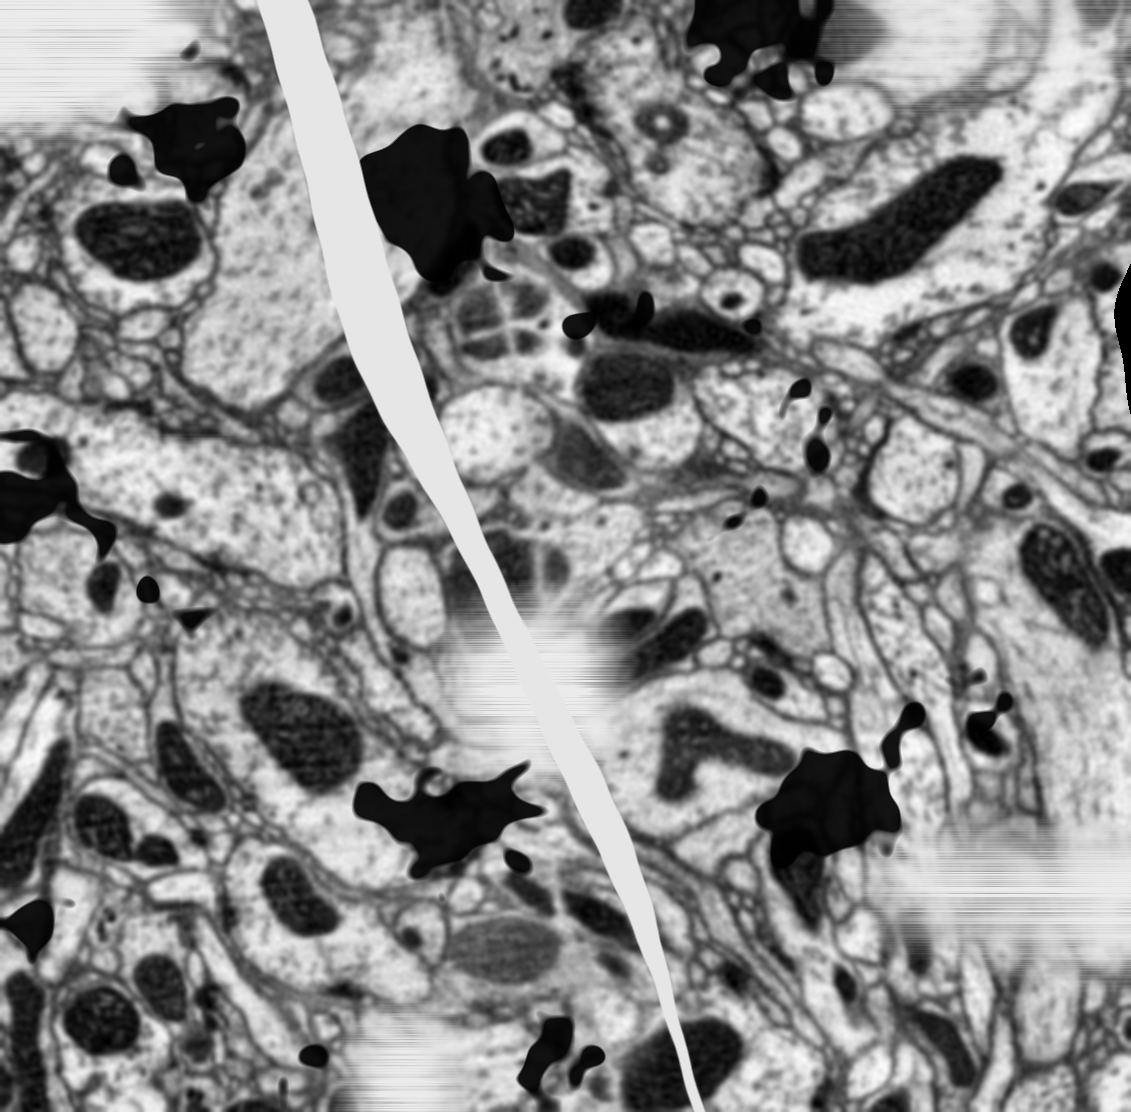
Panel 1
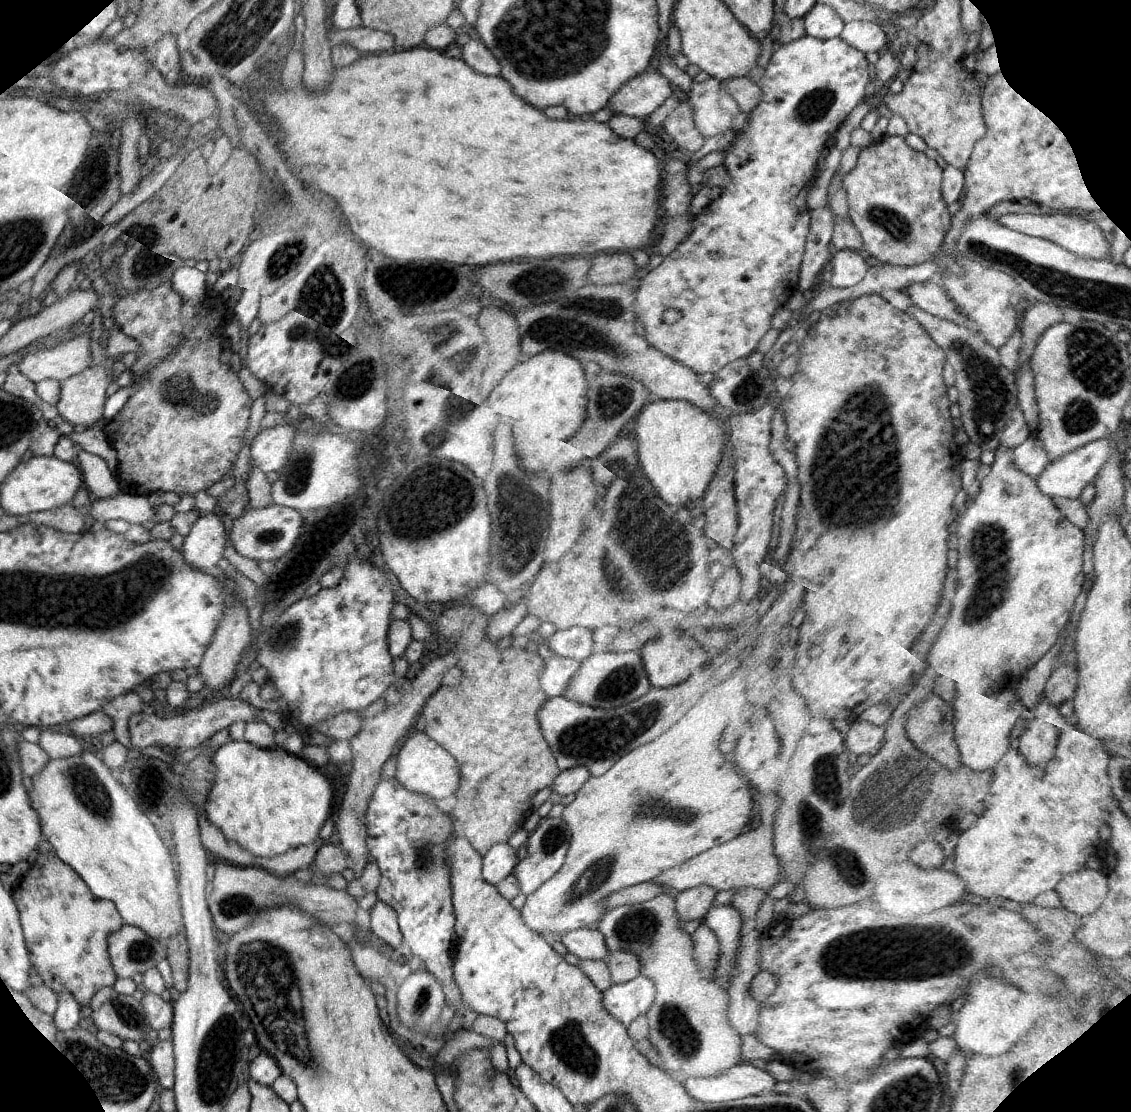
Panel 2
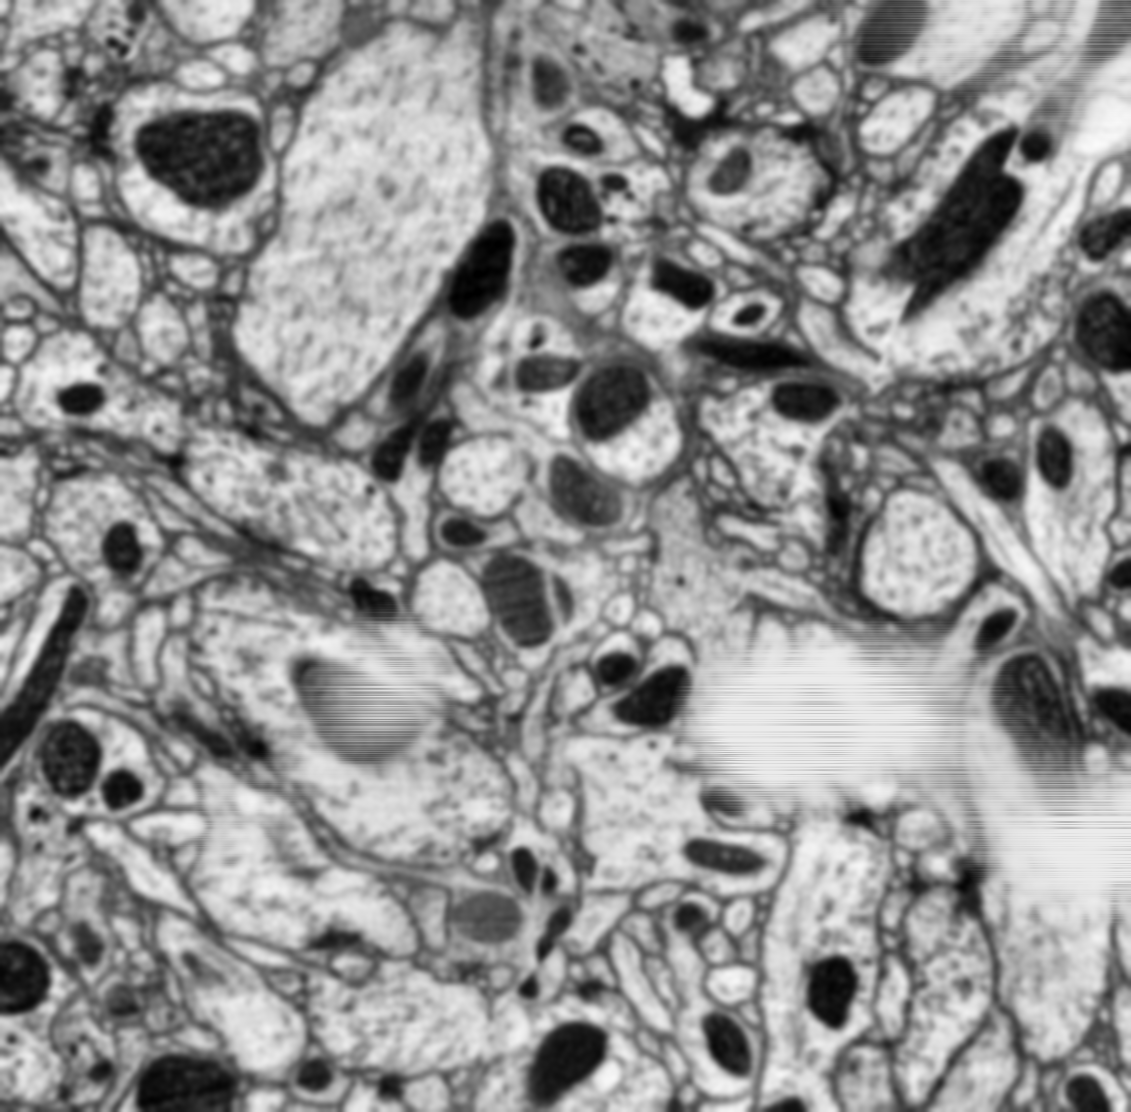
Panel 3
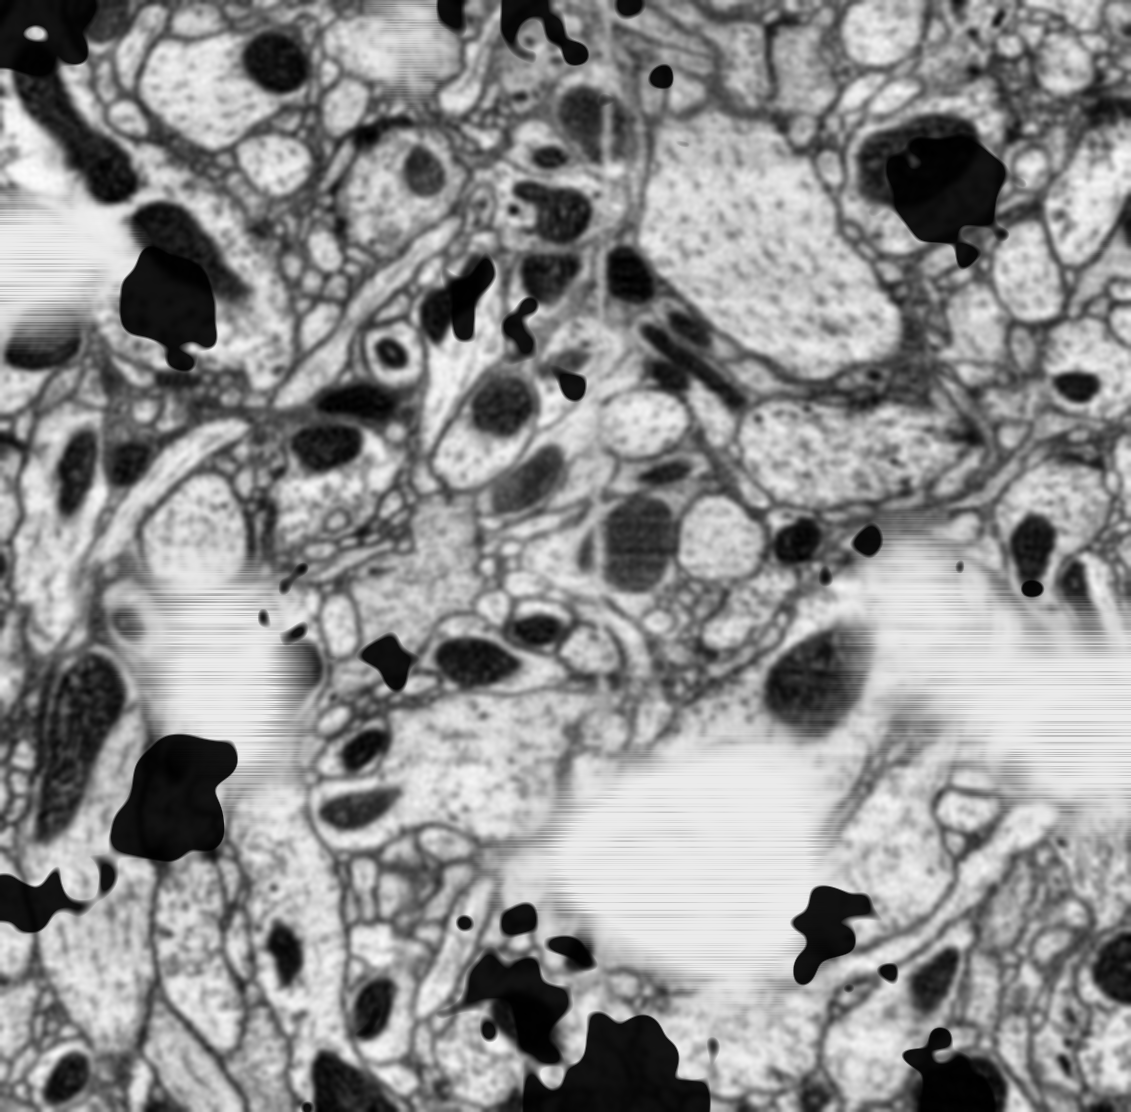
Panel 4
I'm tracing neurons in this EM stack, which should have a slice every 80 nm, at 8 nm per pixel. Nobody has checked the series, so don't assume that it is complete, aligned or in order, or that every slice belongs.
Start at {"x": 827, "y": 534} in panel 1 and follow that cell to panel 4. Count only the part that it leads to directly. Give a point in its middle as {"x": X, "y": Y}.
{"x": 339, "y": 624}

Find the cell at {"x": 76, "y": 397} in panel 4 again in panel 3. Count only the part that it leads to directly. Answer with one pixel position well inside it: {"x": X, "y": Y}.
{"x": 1048, "y": 388}

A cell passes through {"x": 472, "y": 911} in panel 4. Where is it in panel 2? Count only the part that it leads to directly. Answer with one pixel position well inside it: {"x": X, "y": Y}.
{"x": 723, "y": 920}

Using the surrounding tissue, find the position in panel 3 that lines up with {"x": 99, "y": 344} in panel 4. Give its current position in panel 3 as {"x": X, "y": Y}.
{"x": 1049, "y": 341}

